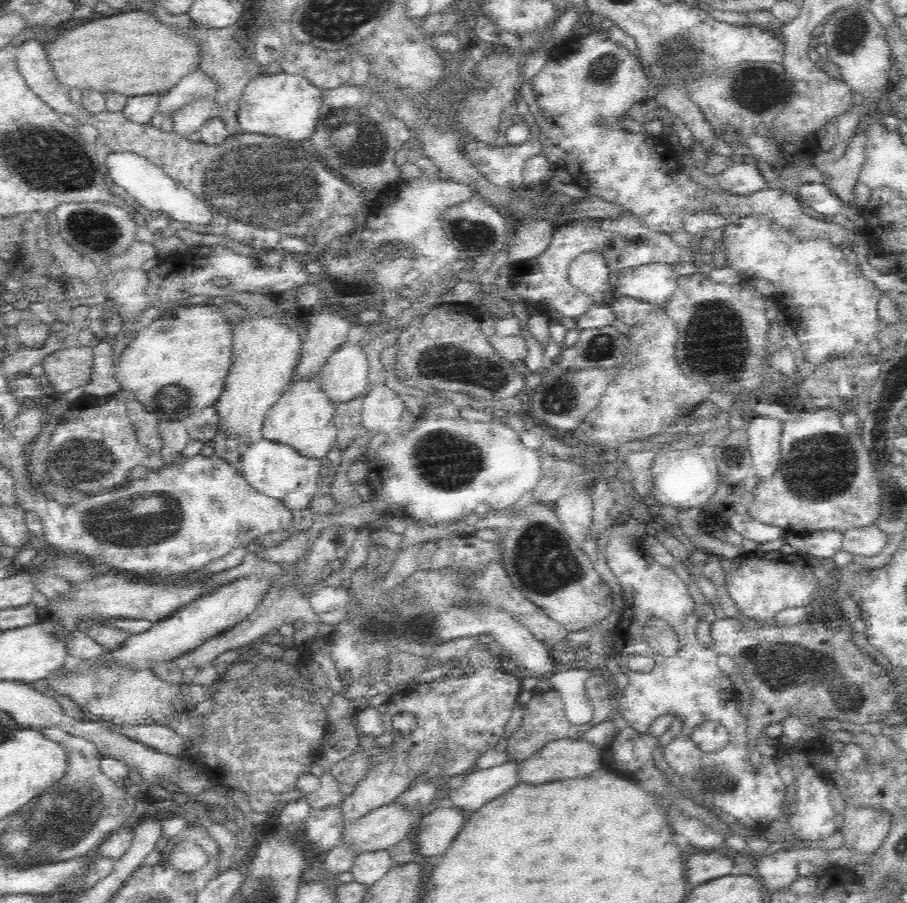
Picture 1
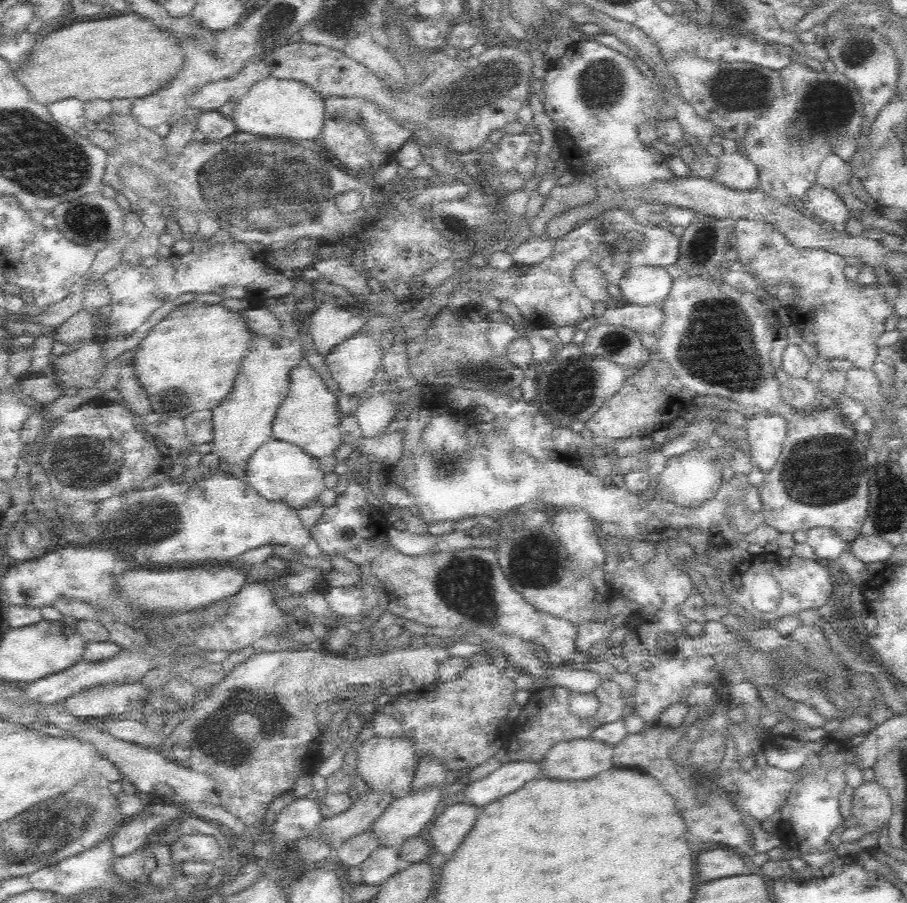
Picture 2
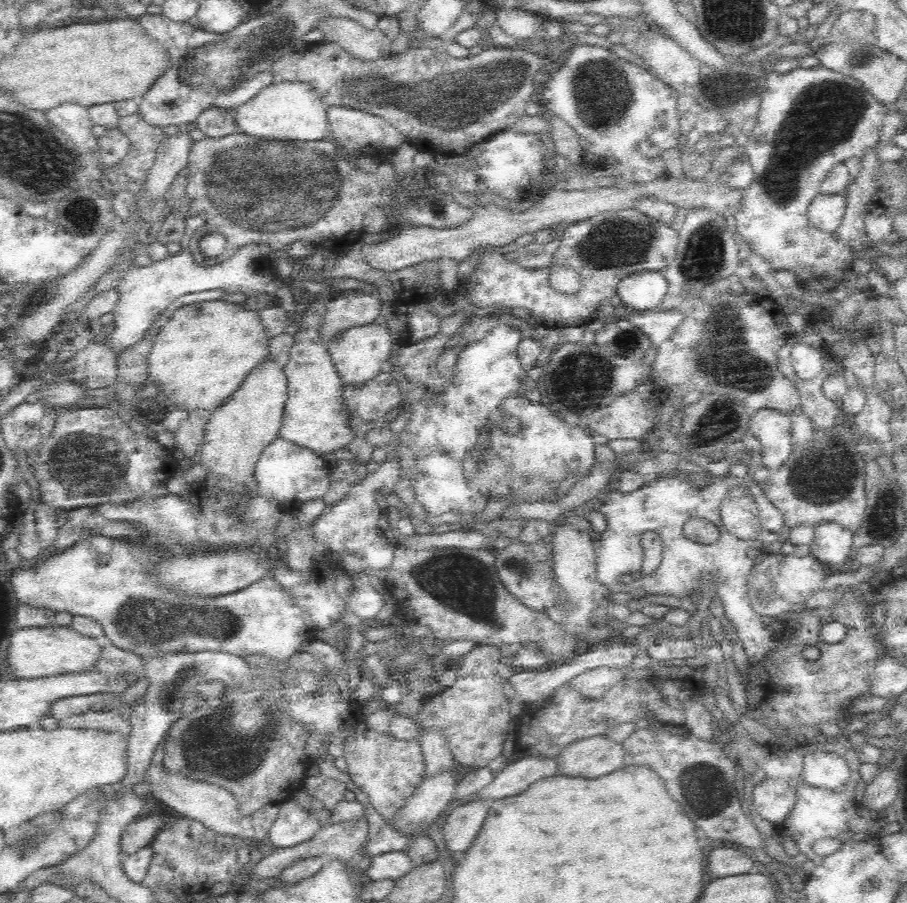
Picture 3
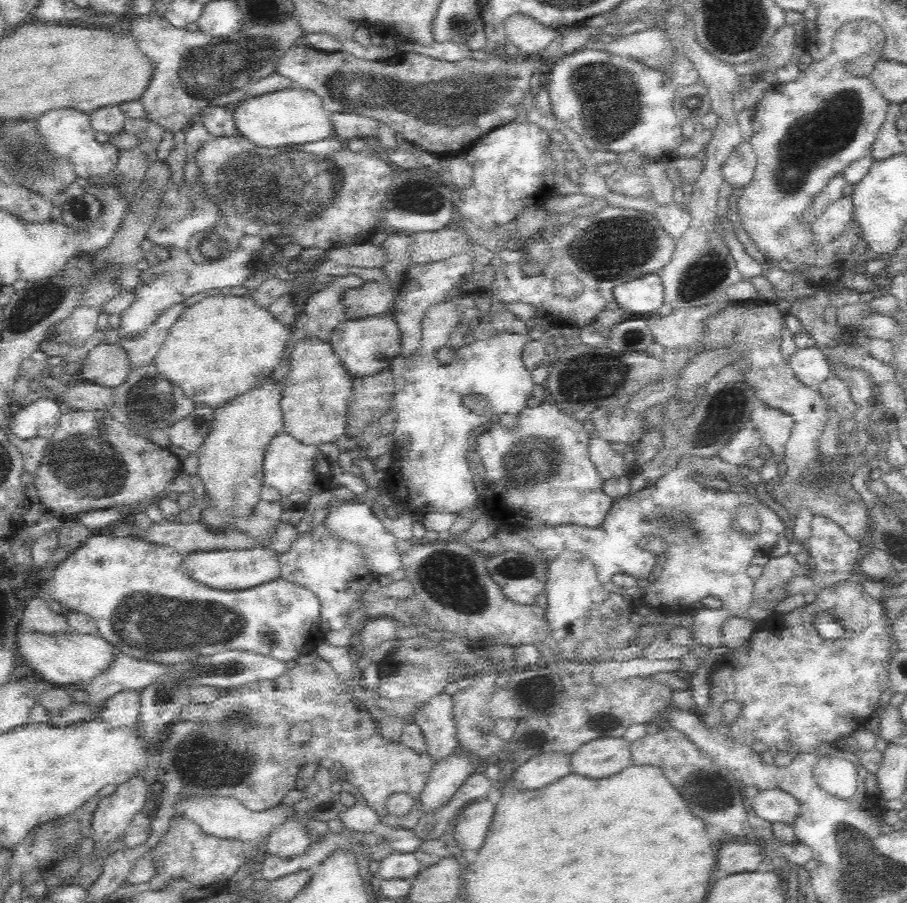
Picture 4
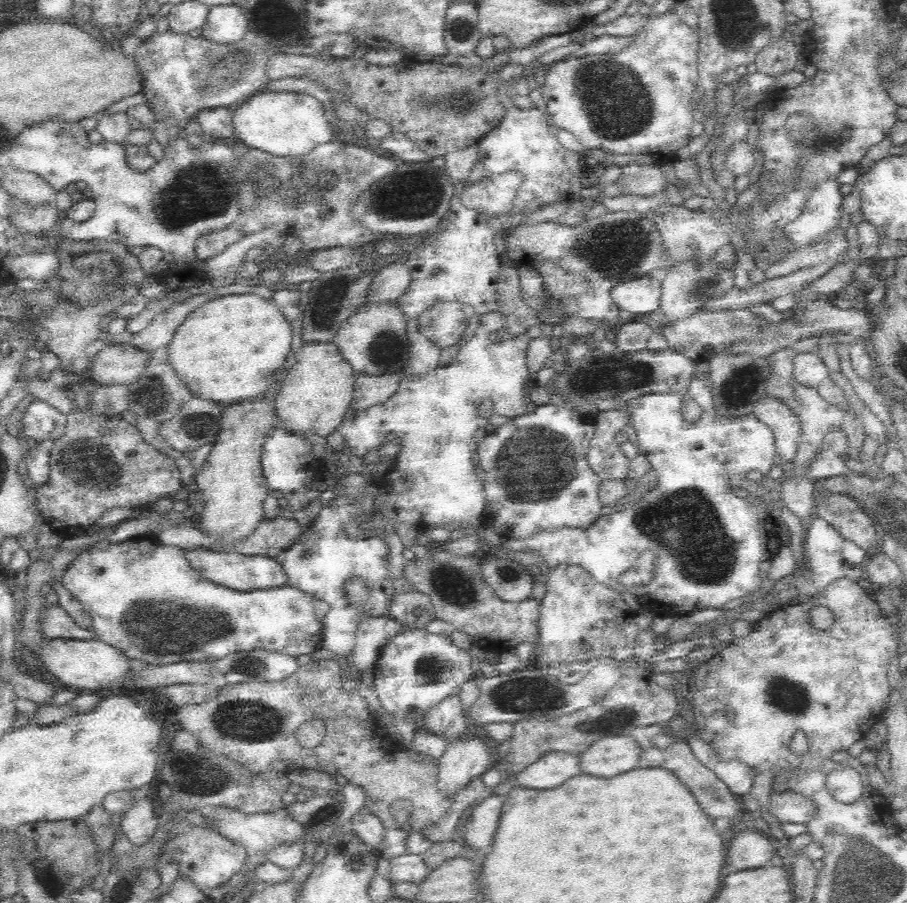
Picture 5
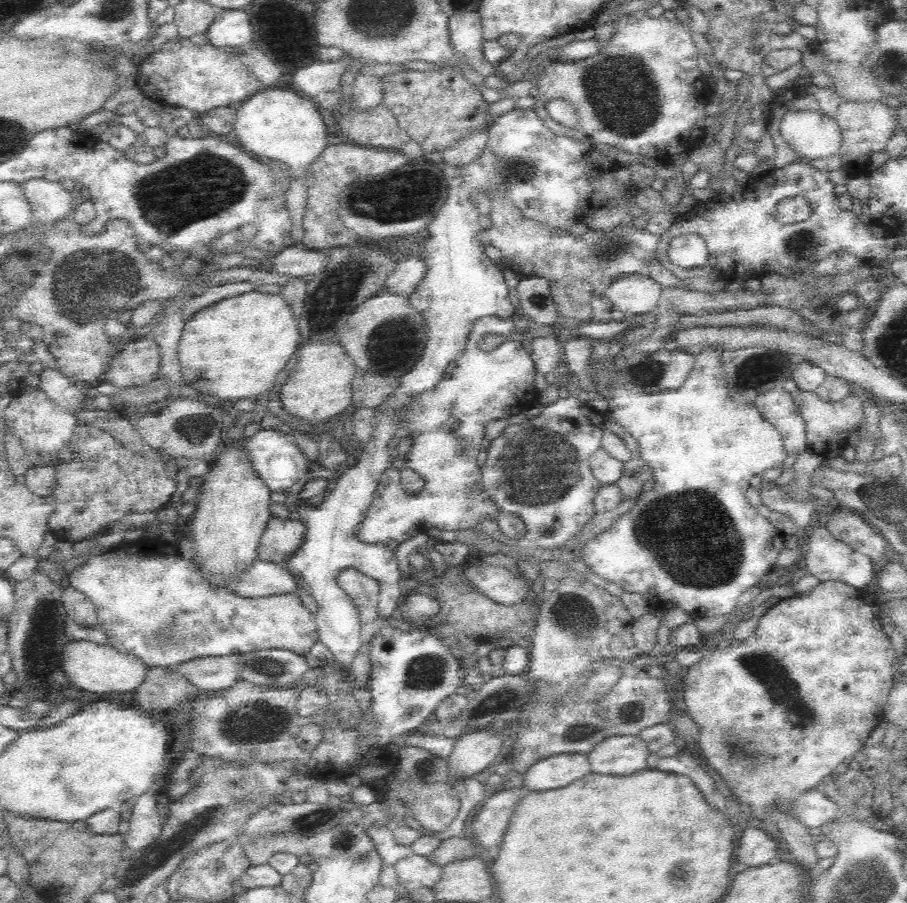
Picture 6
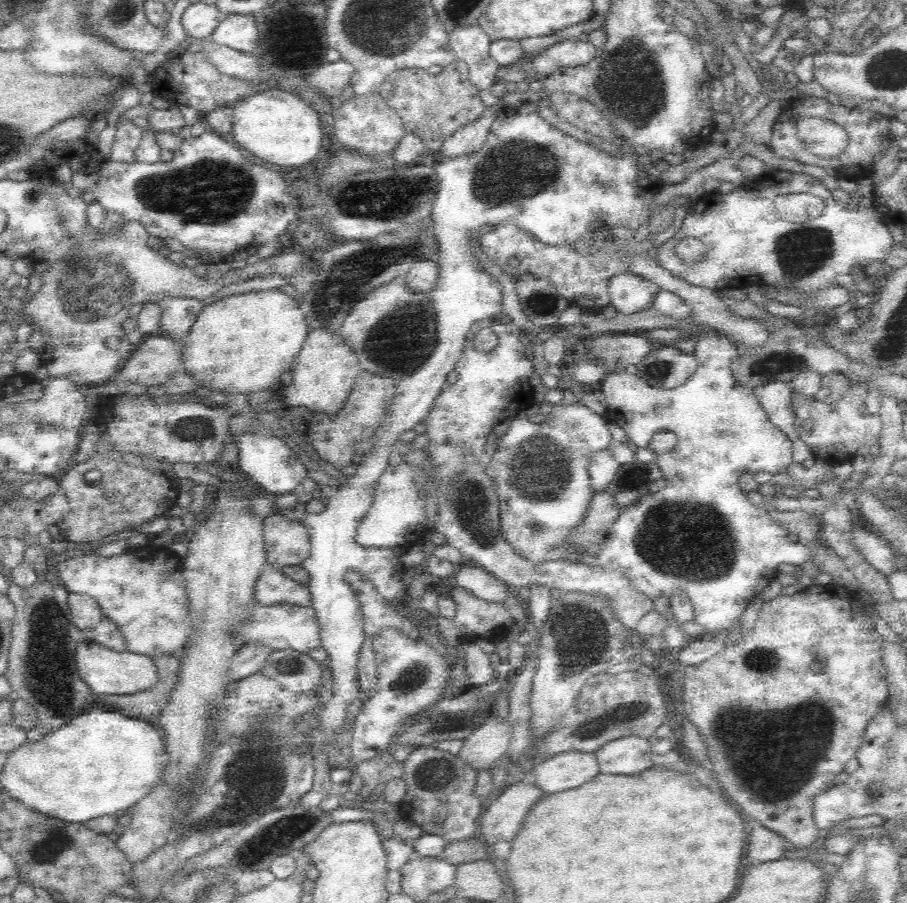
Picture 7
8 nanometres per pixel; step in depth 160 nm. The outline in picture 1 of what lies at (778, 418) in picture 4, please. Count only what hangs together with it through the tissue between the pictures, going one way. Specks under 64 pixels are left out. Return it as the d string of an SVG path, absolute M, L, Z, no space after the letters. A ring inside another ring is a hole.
M754 415L746 423L746 437L751 454L751 474L759 481L770 478L781 456L781 436L784 420Z

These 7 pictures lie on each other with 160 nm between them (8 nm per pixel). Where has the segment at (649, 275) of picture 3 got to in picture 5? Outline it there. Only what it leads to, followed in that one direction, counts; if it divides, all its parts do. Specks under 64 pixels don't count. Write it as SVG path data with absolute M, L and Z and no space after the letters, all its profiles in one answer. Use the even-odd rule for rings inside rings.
M654 274L623 282L611 290L611 297L619 310L632 314L657 314L661 297L661 275Z

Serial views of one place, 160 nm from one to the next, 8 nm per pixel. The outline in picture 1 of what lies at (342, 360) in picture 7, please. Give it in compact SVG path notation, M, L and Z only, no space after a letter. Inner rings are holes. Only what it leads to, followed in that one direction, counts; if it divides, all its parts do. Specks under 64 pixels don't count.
M317 379L299 380L289 386L289 390L268 410L261 430L261 437L292 447L300 456L324 458L337 440L337 426L334 422L335 405L328 399Z

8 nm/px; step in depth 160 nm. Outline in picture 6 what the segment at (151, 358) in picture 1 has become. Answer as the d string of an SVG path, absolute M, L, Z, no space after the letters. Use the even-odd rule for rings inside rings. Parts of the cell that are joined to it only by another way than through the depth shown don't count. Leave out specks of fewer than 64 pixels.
M258 291L239 294L202 308L185 322L179 341L178 355L184 383L198 391L201 397L216 397L228 404L246 398L252 400L258 394L266 394L275 386L278 372L288 364L303 342L299 334L299 322L280 295Z

